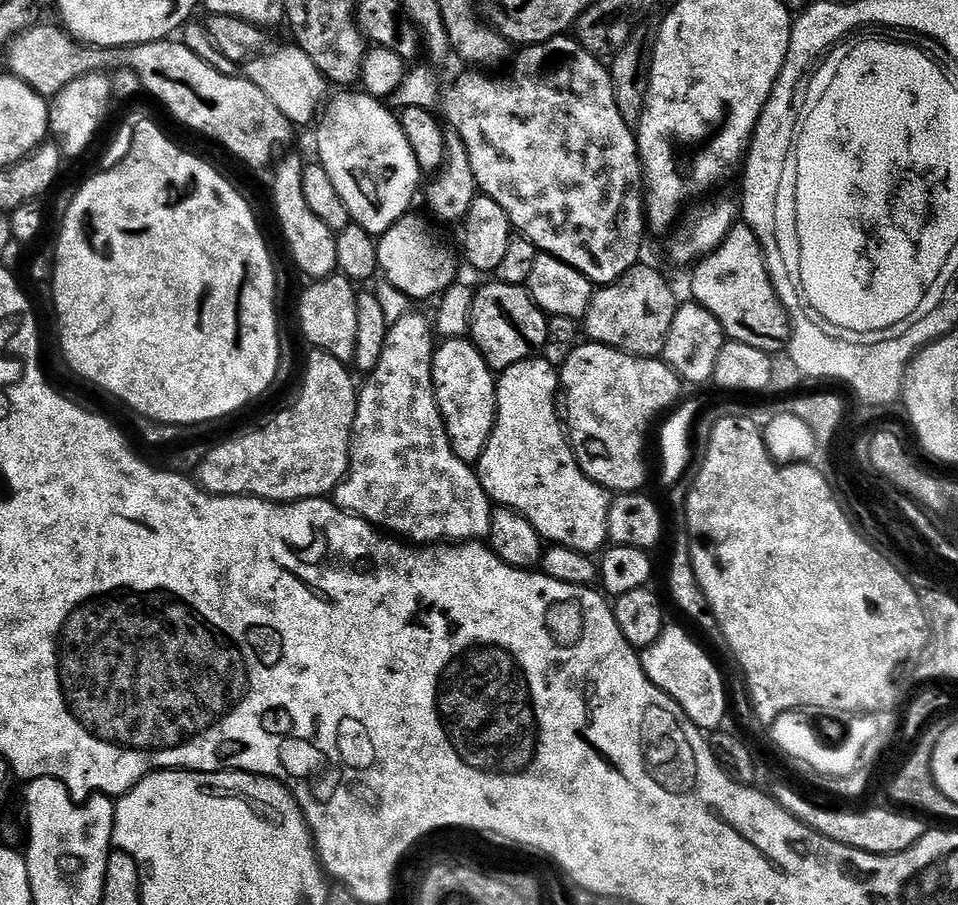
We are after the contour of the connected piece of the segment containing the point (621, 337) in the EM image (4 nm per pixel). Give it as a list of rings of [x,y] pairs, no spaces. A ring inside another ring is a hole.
[[[640,262],[616,283],[593,291],[588,312],[582,318],[582,332],[593,344],[605,344],[637,358],[656,358],[663,353],[677,307],[678,299],[659,270]]]

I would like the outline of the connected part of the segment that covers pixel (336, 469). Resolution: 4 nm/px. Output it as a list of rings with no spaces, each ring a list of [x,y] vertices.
[[[319,350],[309,353],[300,397],[285,412],[257,432],[236,436],[205,451],[204,461],[194,473],[205,492],[213,496],[256,496],[273,502],[315,500],[335,493],[348,474],[358,384],[352,381],[353,373],[345,361]]]

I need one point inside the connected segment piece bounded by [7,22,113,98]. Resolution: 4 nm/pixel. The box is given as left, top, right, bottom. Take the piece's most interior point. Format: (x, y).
(47, 58)

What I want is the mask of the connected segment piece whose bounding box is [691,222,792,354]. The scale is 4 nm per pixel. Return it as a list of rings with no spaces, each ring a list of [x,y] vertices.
[[[733,224],[724,241],[696,266],[692,272],[691,299],[719,318],[728,340],[737,340],[769,354],[783,353],[787,349],[792,341],[792,321],[774,290],[764,251],[749,224]]]

